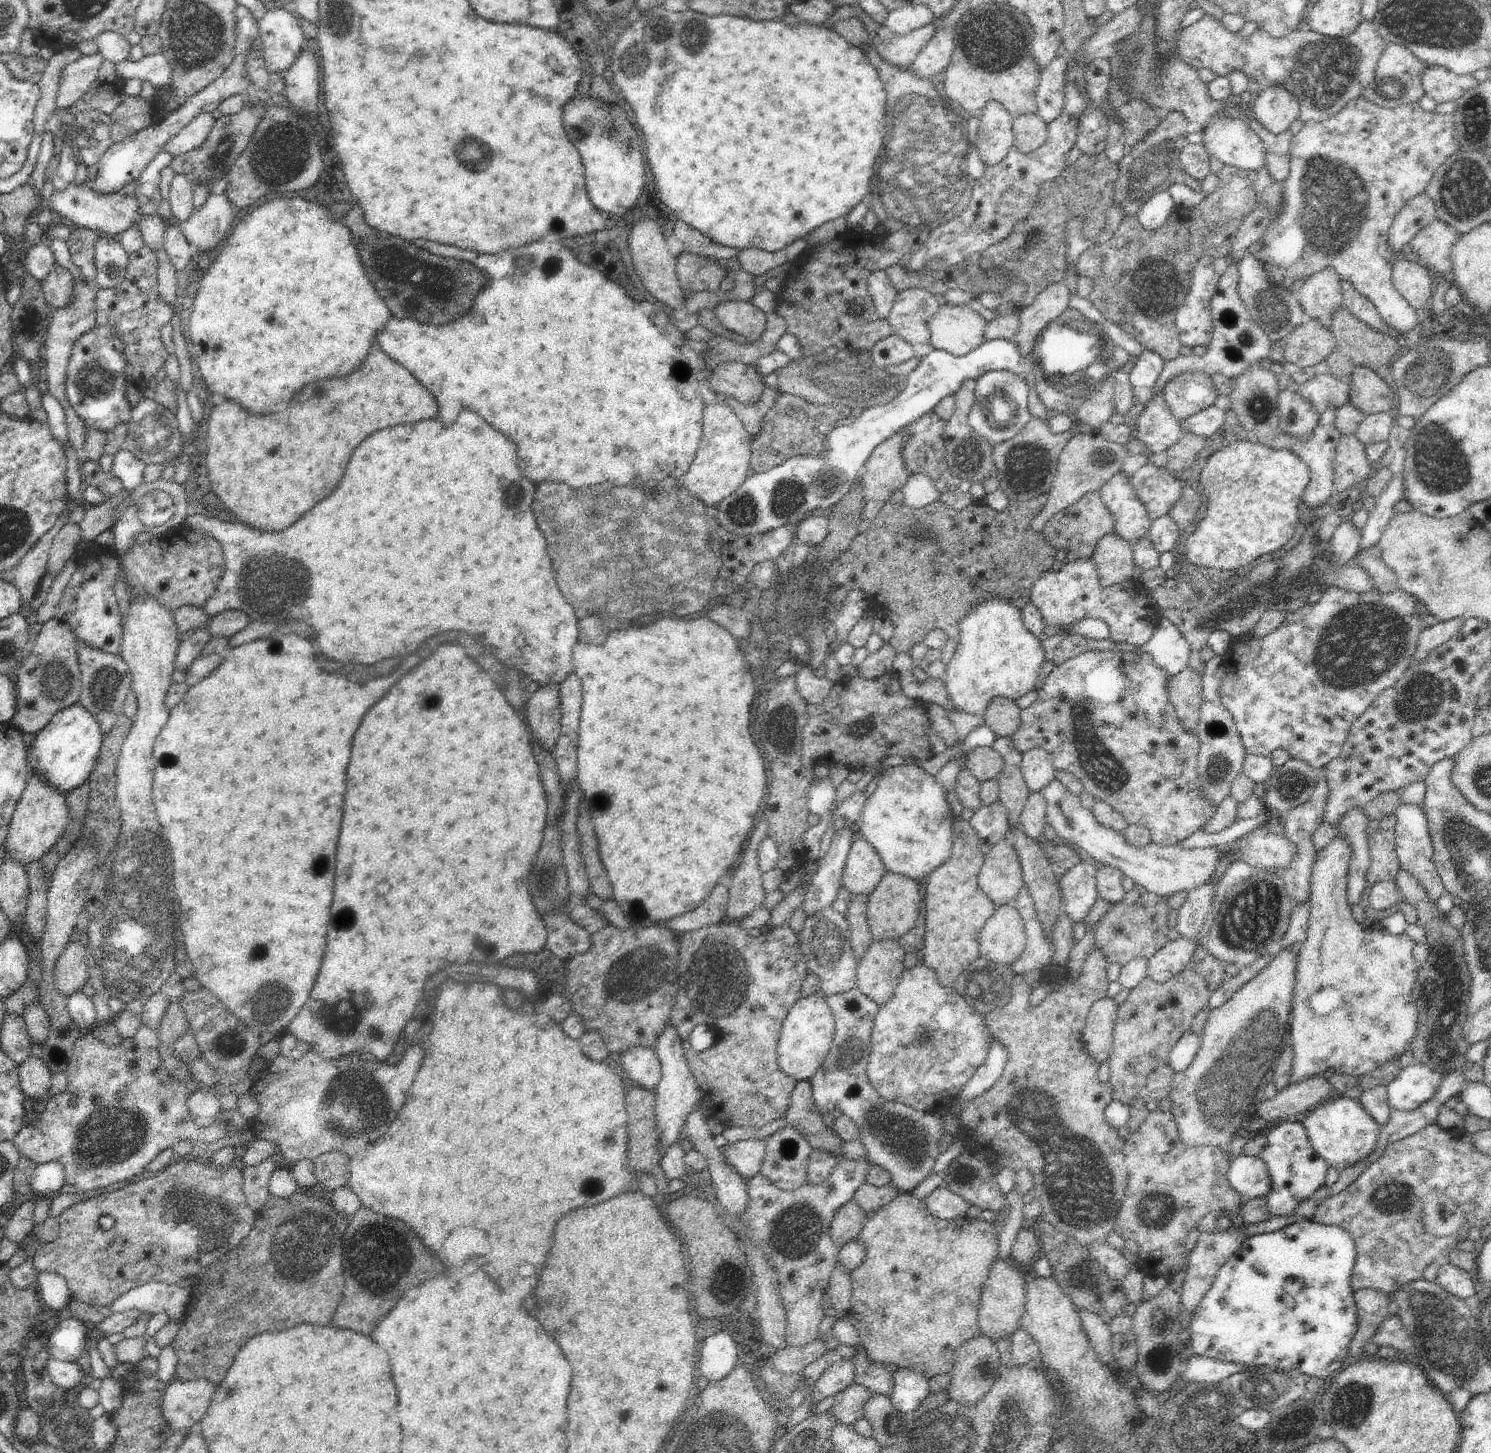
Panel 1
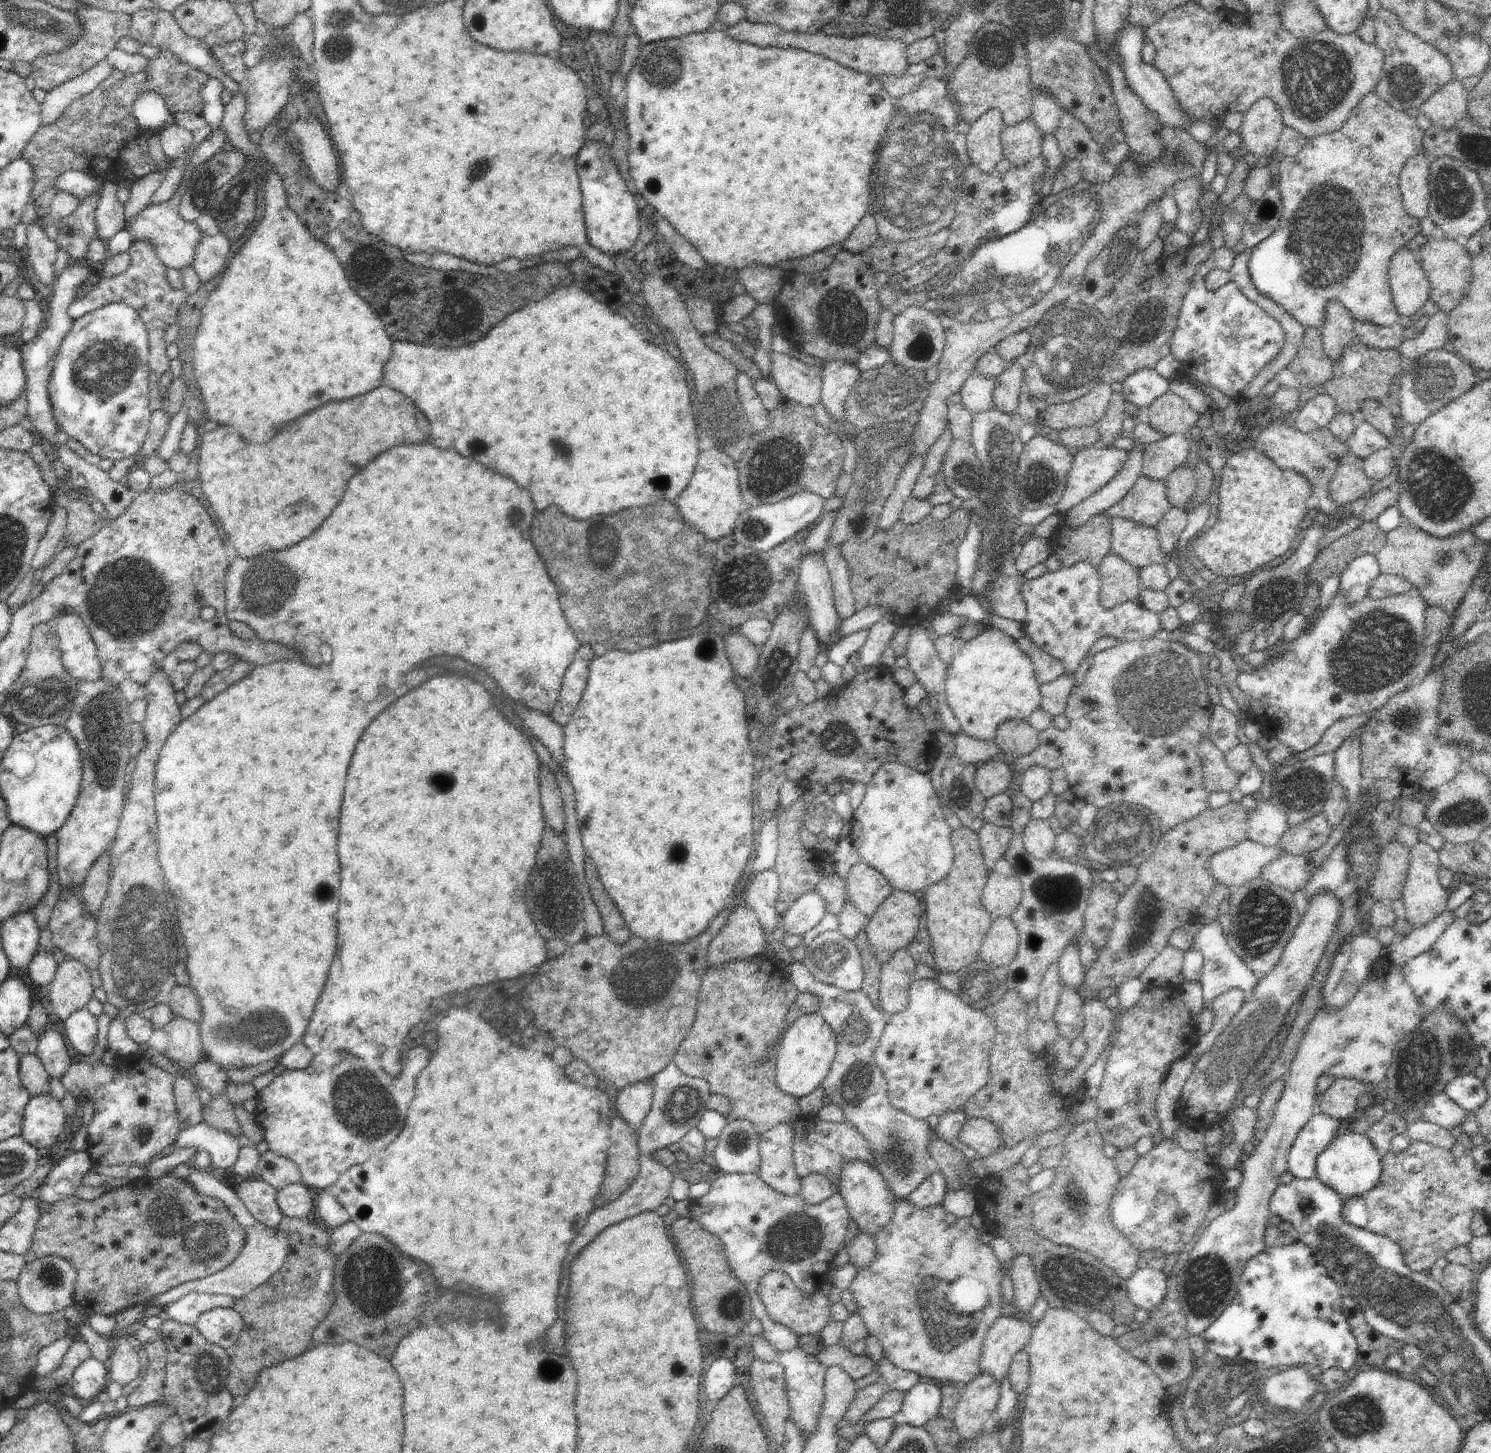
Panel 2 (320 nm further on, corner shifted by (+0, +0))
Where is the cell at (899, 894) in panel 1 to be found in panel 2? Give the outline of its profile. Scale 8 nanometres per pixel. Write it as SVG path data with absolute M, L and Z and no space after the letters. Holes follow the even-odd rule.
M893 891L892 894L873 912L869 919L866 932L868 942L874 956L881 964L886 964L895 952L906 949L907 946L916 938L916 933L923 922L924 913L920 908L920 902L912 893L906 891Z

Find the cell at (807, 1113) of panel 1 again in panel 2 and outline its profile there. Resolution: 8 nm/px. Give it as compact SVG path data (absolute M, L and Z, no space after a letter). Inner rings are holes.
M850 1161L842 1166L839 1193L847 1204L850 1220L856 1223L859 1232L873 1237L892 1220L896 1203L900 1200L881 1172L862 1161Z

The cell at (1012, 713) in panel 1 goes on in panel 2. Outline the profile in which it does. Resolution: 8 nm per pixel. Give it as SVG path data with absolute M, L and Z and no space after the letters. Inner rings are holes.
M1022 719L1007 720L998 727L995 741L1003 750L1004 757L1012 761L1037 749L1039 730Z

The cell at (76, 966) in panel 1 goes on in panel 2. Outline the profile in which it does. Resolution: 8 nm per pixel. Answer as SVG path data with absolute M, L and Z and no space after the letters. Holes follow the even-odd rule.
M75 960L64 961L47 989L49 1006L52 1006L58 1023L86 1007L94 989L94 982L85 964Z

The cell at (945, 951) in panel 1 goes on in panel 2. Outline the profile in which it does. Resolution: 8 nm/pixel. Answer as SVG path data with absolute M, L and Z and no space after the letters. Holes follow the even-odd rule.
M960 827L952 834L952 842L952 872L926 890L928 906L923 917L933 942L935 969L940 974L958 972L979 959L981 944L994 919L981 903L989 870L983 861L977 833L968 827Z

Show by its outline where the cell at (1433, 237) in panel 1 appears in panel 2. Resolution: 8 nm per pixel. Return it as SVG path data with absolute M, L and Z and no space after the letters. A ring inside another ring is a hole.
M1436 234L1417 253L1423 269L1429 278L1429 298L1438 304L1439 311L1445 315L1456 308L1465 294L1468 292L1470 283L1473 281L1473 258L1464 248L1462 241L1442 237Z

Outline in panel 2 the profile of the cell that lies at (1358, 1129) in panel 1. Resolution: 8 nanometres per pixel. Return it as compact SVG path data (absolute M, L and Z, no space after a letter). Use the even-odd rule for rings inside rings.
M1349 1127L1339 1131L1338 1136L1320 1153L1317 1158L1317 1177L1338 1194L1346 1198L1364 1196L1372 1191L1381 1177L1382 1156L1379 1154L1373 1142L1364 1134L1358 1134Z

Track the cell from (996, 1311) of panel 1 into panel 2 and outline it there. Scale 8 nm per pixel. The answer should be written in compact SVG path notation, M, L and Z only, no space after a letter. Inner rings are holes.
M1022 1316L996 1320L981 1352L981 1372L991 1374L999 1383L1006 1379L1014 1357L1030 1342L1033 1325L1030 1318Z

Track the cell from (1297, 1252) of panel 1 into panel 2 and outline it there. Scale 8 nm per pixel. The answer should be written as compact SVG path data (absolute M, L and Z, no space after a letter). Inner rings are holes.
M1302 1241L1281 1247L1266 1247L1248 1261L1241 1274L1237 1295L1224 1312L1201 1334L1210 1358L1244 1359L1254 1364L1276 1366L1300 1366L1314 1364L1324 1371L1338 1367L1349 1373L1356 1370L1358 1343L1343 1313L1343 1297L1340 1285L1328 1275L1322 1263L1323 1251Z

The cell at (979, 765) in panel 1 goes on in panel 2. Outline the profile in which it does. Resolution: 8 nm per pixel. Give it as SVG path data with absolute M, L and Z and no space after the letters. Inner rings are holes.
M1006 759L987 760L977 768L973 781L986 800L1000 793L1008 792L1013 772Z

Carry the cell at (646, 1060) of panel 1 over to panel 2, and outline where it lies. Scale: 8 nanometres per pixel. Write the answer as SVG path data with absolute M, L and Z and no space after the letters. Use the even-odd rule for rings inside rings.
M646 1081L628 1084L617 1096L616 1107L622 1119L640 1129L652 1105L654 1084Z

